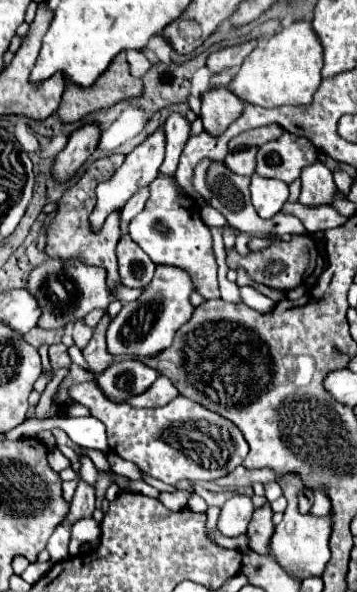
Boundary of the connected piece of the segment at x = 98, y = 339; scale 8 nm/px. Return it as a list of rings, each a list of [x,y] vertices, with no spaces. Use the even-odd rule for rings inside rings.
[[[108,314],[102,316],[102,320],[98,322],[98,326],[96,326],[96,330],[94,330],[92,340],[90,340],[88,346],[82,350],[86,364],[88,364],[90,370],[96,372],[96,374],[102,372],[102,370],[106,368],[106,364],[110,364],[110,362],[114,362],[114,360],[122,360],[122,358],[118,358],[118,356],[114,356],[114,354],[110,354],[110,352],[106,350],[106,328],[108,328],[108,318],[110,318]]]

